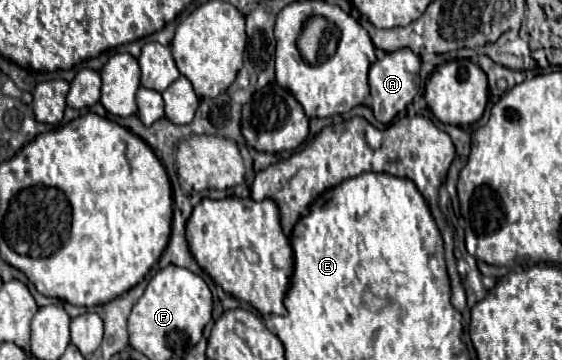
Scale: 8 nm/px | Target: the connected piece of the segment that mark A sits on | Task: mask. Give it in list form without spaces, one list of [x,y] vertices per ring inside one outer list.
[[[401,48],[397,52],[385,54],[381,60],[371,64],[368,73],[370,88],[369,108],[373,110],[375,118],[381,124],[389,124],[417,94],[417,82],[419,82],[419,66],[421,60],[417,54],[413,54],[409,48]]]

